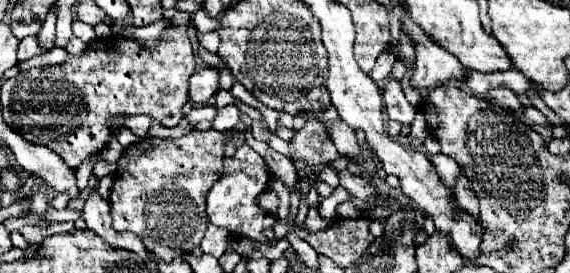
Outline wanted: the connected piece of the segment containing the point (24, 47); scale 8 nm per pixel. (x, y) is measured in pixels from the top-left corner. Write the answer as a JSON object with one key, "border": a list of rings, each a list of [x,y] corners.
{"border":[[[23,38],[19,42],[19,50],[17,50],[17,60],[23,62],[23,60],[29,60],[31,56],[37,56],[41,54],[43,50],[39,50],[39,40],[37,38]]]}

